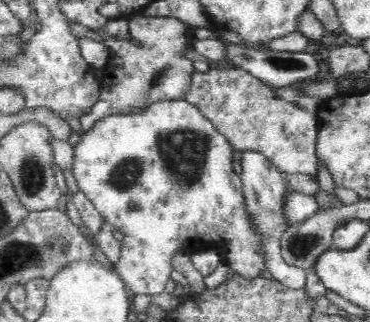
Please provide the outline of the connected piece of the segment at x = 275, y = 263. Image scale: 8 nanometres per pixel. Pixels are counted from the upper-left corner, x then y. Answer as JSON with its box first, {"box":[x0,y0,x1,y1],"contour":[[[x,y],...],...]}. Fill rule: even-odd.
{"box":[241,150,307,288],"contour":[[[243,150],[241,156],[241,176],[243,184],[243,204],[248,215],[252,217],[252,225],[256,233],[262,237],[262,251],[266,258],[265,267],[275,280],[289,288],[305,288],[307,282],[306,270],[289,265],[281,257],[281,237],[287,229],[287,220],[283,212],[286,193],[289,192],[281,170],[257,151]]]}

